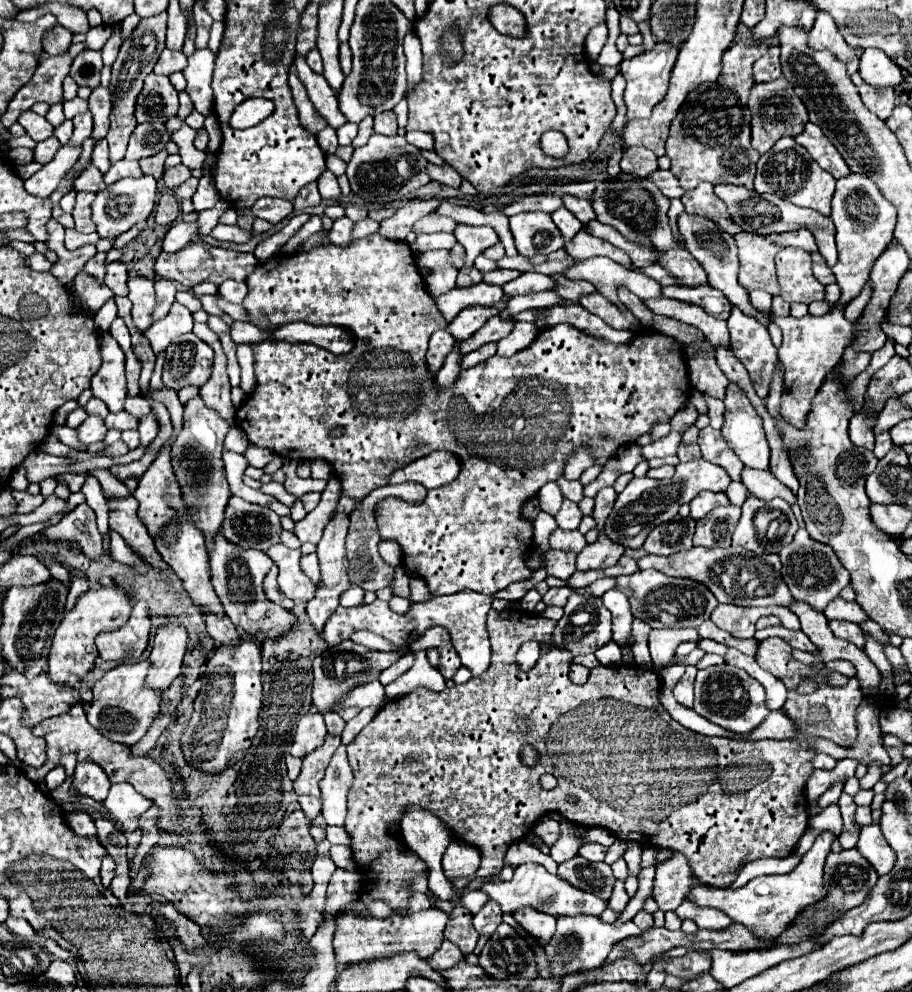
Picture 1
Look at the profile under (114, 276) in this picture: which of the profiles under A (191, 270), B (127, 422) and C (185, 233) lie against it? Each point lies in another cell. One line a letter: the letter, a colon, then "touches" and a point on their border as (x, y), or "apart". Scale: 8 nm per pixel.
A: apart
B: apart
C: apart

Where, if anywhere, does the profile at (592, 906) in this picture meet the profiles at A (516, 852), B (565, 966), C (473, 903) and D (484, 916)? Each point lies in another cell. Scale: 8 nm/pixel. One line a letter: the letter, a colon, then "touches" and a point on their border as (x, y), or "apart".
A: touches (538, 863)
B: touches (578, 914)
C: touches (484, 893)
D: touches (498, 904)

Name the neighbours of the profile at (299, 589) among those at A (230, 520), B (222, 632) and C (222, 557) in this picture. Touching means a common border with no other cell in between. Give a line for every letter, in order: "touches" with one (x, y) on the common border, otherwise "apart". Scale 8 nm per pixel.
A: touches (272, 545)
B: apart
C: touches (270, 558)

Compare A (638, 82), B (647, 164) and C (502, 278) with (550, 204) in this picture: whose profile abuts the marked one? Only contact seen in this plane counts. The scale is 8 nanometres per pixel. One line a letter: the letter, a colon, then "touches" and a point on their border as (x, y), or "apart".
A: apart
B: apart
C: apart

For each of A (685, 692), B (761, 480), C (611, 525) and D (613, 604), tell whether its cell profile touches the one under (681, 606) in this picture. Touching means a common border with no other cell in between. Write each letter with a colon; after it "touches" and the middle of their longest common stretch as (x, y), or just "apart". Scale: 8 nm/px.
A: apart
B: apart
C: apart
D: touches (627, 600)

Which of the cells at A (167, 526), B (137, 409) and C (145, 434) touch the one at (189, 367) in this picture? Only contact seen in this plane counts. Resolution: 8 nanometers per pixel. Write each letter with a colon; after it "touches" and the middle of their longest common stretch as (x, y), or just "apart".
A: touches (171, 388)
B: apart
C: apart

